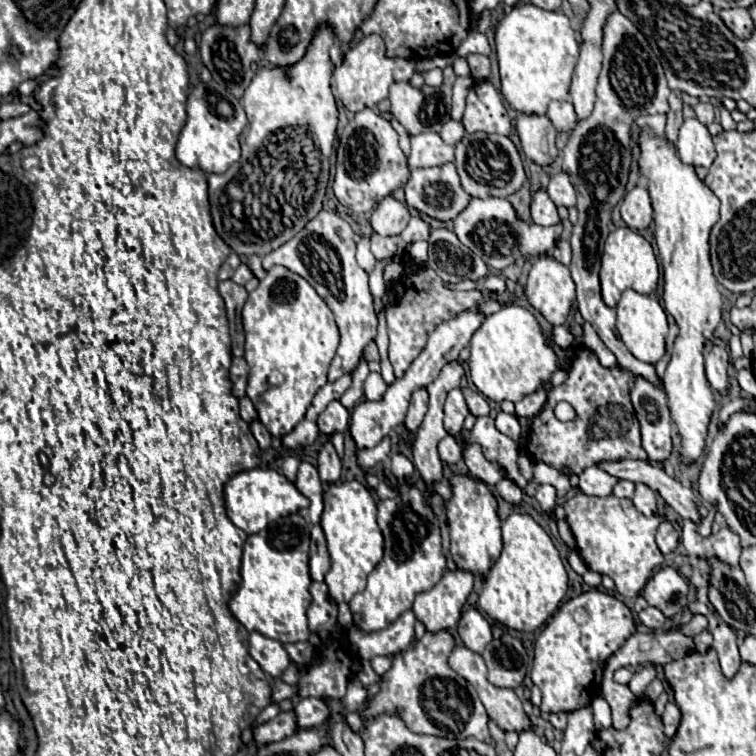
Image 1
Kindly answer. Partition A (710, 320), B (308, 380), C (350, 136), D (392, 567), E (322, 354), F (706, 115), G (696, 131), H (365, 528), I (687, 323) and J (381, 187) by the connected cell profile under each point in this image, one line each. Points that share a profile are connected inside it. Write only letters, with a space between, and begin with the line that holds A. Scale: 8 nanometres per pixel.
A I
B E
C J
D
F
G
H

